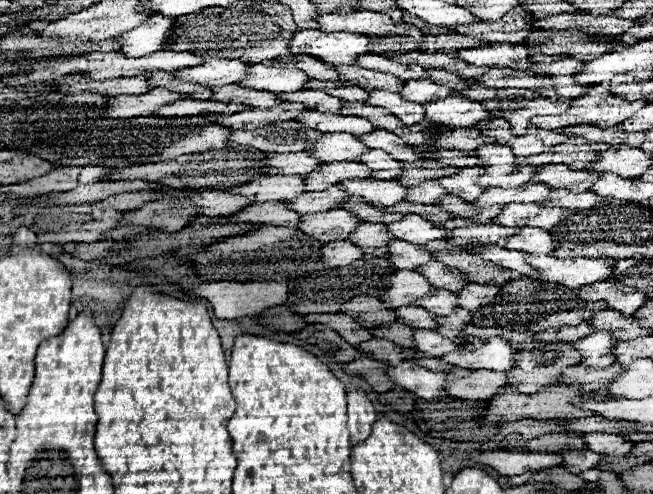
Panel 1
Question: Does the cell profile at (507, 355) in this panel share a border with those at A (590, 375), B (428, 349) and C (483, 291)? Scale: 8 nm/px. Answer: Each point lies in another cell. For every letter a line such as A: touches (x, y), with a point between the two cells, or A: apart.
A: apart
B: touches (450, 351)
C: apart

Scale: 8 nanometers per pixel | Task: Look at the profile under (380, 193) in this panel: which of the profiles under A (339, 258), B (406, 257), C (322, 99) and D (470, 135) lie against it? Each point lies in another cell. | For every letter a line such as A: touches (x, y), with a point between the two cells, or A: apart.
A: apart
B: apart
C: apart
D: apart

